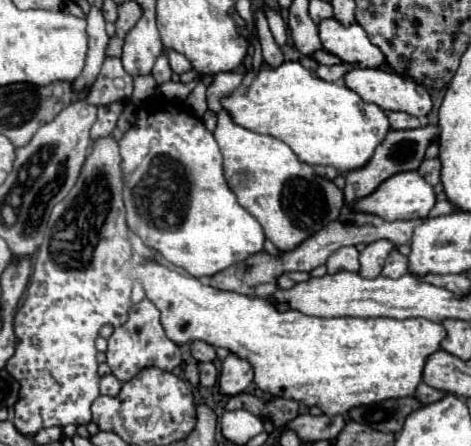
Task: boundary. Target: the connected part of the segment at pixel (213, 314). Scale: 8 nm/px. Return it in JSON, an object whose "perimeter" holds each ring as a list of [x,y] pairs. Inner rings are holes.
{"perimeter":[[[149,247],[151,261],[141,259],[133,251],[133,259],[129,261],[129,275],[133,285],[139,283],[145,289],[145,295],[153,305],[161,311],[161,325],[175,345],[205,341],[213,347],[225,347],[233,355],[249,361],[255,371],[255,383],[261,391],[271,393],[273,397],[295,399],[307,407],[317,405],[325,415],[347,415],[349,409],[359,405],[371,405],[385,399],[409,397],[415,393],[417,385],[423,377],[425,359],[441,349],[441,341],[445,339],[445,329],[441,323],[429,319],[389,319],[389,317],[335,317],[335,319],[319,319],[303,315],[301,311],[279,311],[271,299],[247,297],[233,291],[215,289],[211,285],[201,283],[180,267],[169,263],[157,249]]]}

